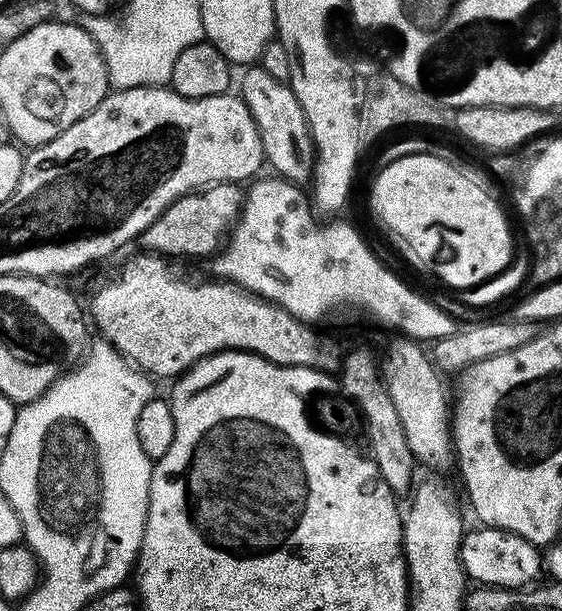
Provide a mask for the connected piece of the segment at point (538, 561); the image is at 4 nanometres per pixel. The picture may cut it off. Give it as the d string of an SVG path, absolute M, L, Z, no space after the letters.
M486 526L478 527L478 530L467 530L463 534L461 565L469 580L481 586L492 585L505 589L525 590L535 584L543 576L541 573L544 573L544 557L539 546L528 543L522 536Z

